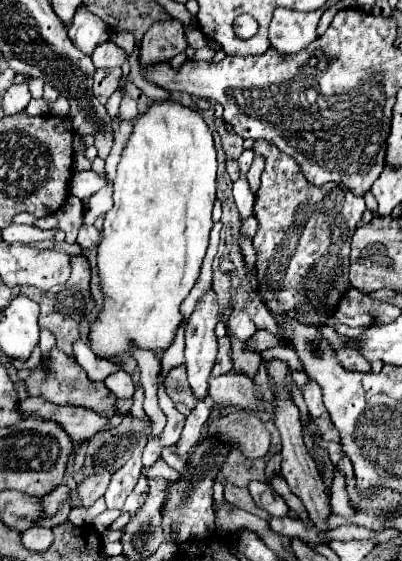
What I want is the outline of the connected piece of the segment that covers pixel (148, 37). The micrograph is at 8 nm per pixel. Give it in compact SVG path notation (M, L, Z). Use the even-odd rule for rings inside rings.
M164 22L164 26L152 26L148 34L144 34L140 44L140 66L146 70L148 66L170 62L176 54L186 50L184 28L176 22Z

